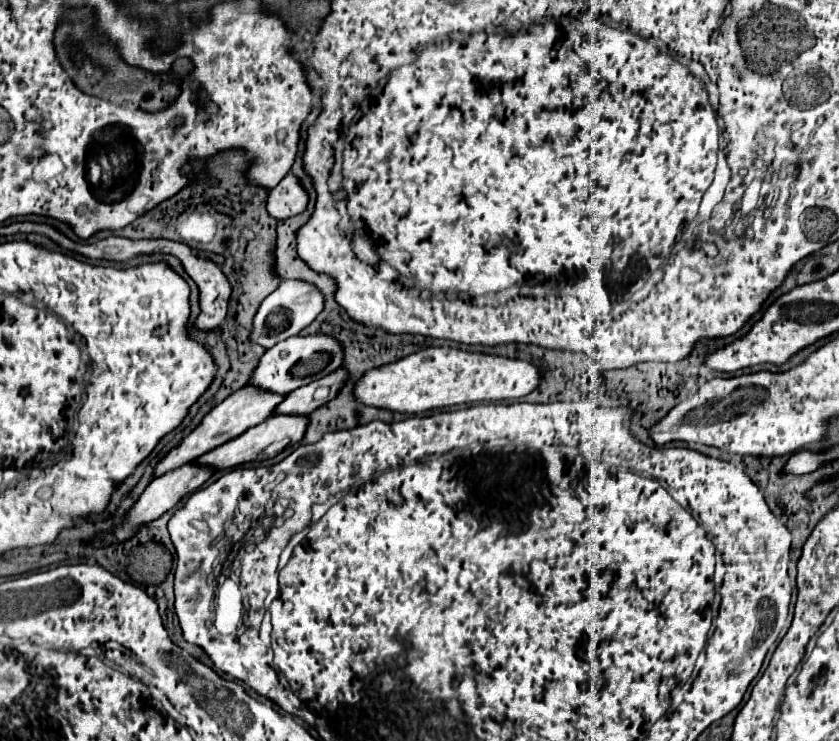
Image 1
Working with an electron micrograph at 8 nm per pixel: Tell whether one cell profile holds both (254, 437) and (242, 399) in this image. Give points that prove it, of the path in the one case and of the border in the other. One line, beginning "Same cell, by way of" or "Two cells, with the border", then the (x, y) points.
Two cells, with the border (203, 456), (209, 450), (218, 448), (221, 444), (241, 436), (249, 428), (261, 424), (261, 422), (264, 422), (273, 414)

